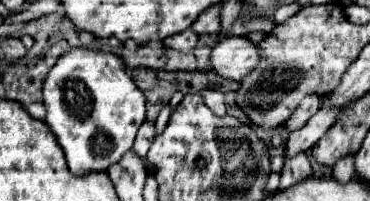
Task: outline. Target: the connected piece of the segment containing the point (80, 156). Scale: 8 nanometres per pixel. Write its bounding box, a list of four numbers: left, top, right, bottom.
[44,47,146,175]

